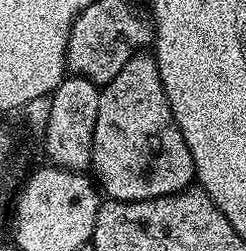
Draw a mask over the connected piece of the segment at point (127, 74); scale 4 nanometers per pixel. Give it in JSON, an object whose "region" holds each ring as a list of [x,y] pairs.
{"region":[[[138,53],[114,81],[103,84],[90,171],[107,198],[123,203],[157,199],[193,186],[194,161],[174,121],[158,65],[151,54]]]}

